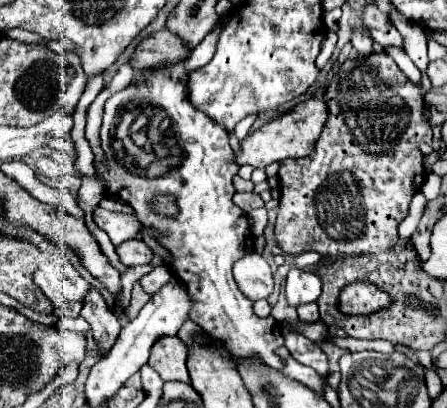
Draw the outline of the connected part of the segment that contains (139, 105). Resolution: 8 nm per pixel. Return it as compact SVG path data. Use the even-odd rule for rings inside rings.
M225 16L219 18L211 34L193 50L187 62L151 74L135 84L137 90L125 88L105 102L101 146L109 170L99 174L109 186L107 192L131 204L139 218L143 218L143 226L153 226L165 232L165 238L159 240L173 254L171 268L175 268L175 276L187 284L195 300L189 314L191 320L207 328L211 336L227 340L227 346L235 356L257 354L269 366L311 386L315 392L321 392L323 382L319 374L291 356L283 346L275 318L259 318L253 312L253 302L237 290L233 280L233 262L253 250L253 234L249 228L237 228L245 212L231 200L235 194L231 178L237 174L239 166L229 146L229 134L209 116L195 110L189 104L185 90L187 74L211 60L223 20ZM133 122L141 122L143 126L133 130ZM157 196L175 196L179 208L177 214L159 214L151 206Z

